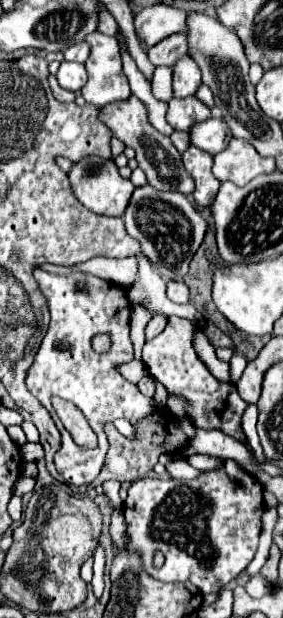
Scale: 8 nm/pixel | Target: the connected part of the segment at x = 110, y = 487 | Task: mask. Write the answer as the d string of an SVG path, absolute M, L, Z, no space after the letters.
M105 481L105 483L103 483L105 495L113 501L113 505L115 505L115 507L119 507L119 505L121 505L121 499L119 499L119 487L121 487L121 483L119 483L119 481Z

